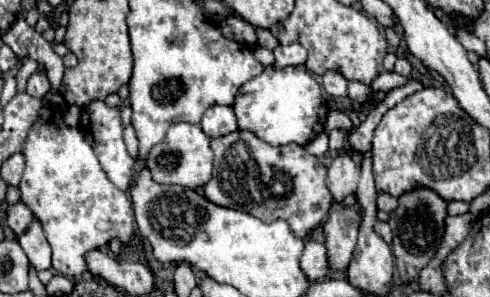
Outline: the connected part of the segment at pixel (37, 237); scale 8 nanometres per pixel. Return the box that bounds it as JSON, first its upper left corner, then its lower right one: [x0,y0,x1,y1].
[18,219,50,271]

